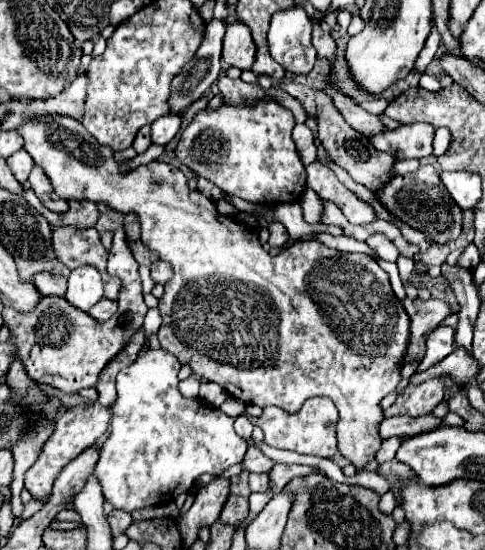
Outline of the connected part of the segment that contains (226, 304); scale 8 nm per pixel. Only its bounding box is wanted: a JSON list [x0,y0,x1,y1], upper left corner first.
[18,116,410,468]

